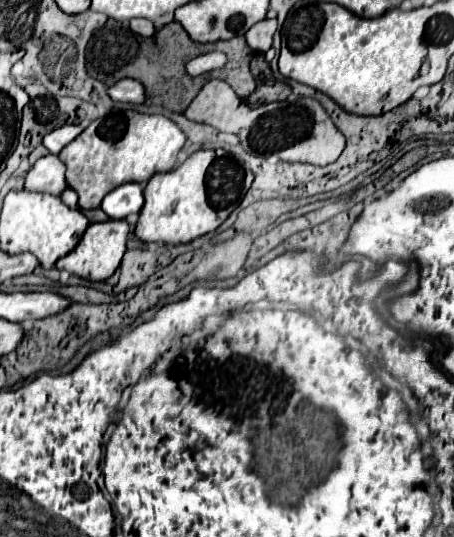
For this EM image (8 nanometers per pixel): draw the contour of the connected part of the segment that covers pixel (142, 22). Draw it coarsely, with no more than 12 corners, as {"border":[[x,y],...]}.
{"border":[[133,18],[129,28],[139,36],[153,36],[155,26],[145,18]]}

